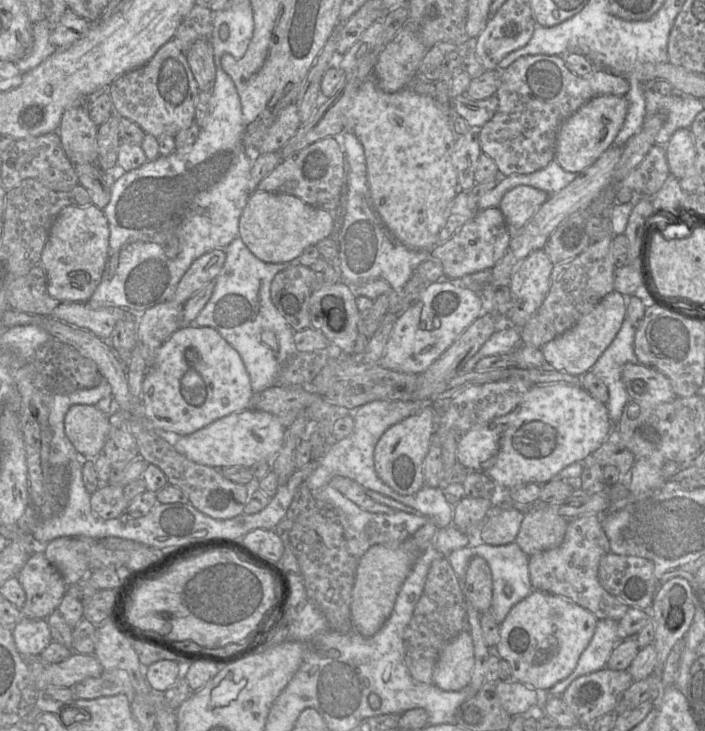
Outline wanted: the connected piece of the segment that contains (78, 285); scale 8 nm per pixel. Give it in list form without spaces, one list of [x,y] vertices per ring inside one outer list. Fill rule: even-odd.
[[[92,203],[67,206],[54,220],[42,251],[47,292],[57,300],[86,303],[99,285],[108,259],[109,223],[104,211]]]

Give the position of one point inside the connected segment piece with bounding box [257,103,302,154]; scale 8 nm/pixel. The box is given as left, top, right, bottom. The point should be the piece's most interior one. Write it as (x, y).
(288, 121)

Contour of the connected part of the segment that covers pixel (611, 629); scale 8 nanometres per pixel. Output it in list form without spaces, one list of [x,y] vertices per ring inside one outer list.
[[[599,619],[591,641],[582,652],[573,672],[553,685],[551,695],[561,696],[564,690],[576,678],[599,671],[607,666],[613,649],[619,643],[617,636],[618,621],[613,619]]]

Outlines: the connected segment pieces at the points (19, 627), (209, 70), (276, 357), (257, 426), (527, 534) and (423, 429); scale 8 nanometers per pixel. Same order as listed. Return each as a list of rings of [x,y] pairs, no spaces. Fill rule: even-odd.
[[[21,617],[13,626],[12,634],[20,654],[35,657],[52,642],[51,632],[46,619]]]
[[[195,41],[186,52],[186,56],[199,91],[212,91],[216,80],[216,66],[211,41]]]
[[[240,237],[225,248],[226,259],[215,279],[213,294],[197,315],[194,325],[214,328],[240,355],[249,374],[253,392],[260,392],[277,383],[277,375],[284,362],[296,353],[294,330],[280,314],[271,300],[271,283],[274,276],[297,265],[298,258],[284,263],[265,263],[247,248]],[[270,330],[278,339],[278,351],[262,342],[261,333]]]
[[[248,408],[238,411],[189,434],[175,436],[174,448],[188,459],[215,468],[243,466],[271,461],[282,447],[286,428],[275,415]]]
[[[533,508],[523,516],[515,542],[527,555],[560,546],[564,540],[568,519],[550,508]]]
[[[432,403],[417,413],[390,426],[378,440],[374,449],[374,467],[378,477],[401,495],[412,495],[424,484],[424,459],[430,439],[437,424],[437,414]]]

